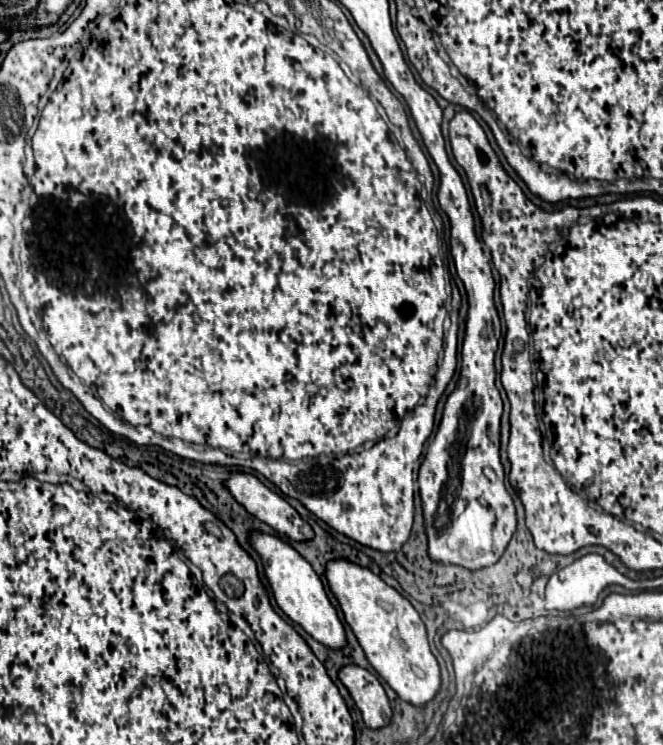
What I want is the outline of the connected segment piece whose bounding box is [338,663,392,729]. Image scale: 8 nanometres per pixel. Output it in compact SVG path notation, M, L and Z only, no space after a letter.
M352 663L352 665L344 665L338 671L338 679L348 689L350 697L354 699L356 707L364 717L364 723L370 729L378 729L390 721L392 717L390 701L384 693L382 683L374 673Z

